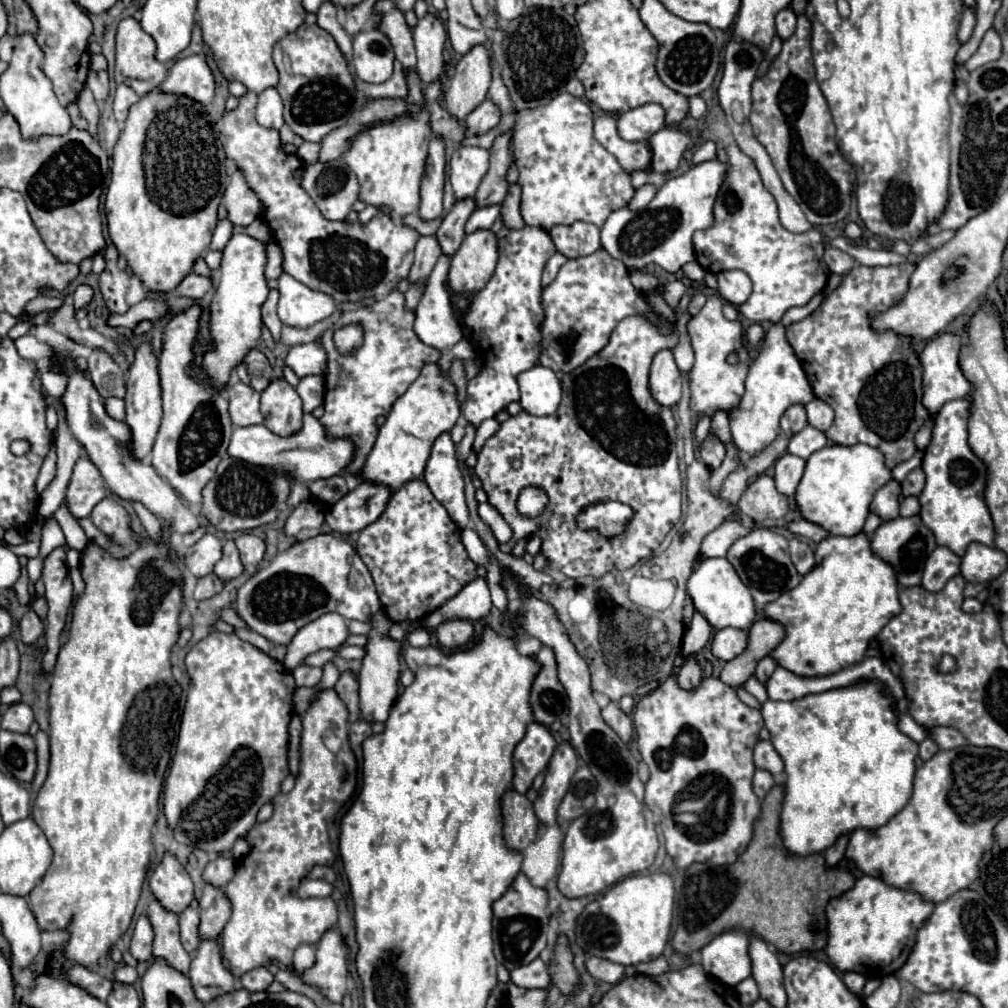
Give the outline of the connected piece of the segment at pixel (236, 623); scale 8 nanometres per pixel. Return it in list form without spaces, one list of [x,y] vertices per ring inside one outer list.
[[[224,609],[224,611],[220,613],[220,617],[222,617],[222,621],[230,623],[230,625],[236,627],[236,629],[248,629],[246,621],[244,621],[244,619],[234,611],[234,609]]]

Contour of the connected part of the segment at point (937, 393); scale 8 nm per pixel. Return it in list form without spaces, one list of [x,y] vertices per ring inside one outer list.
[[[940,333],[938,337],[930,339],[924,347],[924,351],[920,353],[920,361],[924,365],[924,407],[928,407],[928,411],[932,411],[930,415],[930,421],[916,433],[916,447],[920,451],[924,451],[930,443],[930,437],[932,437],[932,417],[936,415],[936,411],[946,403],[946,401],[952,401],[952,399],[962,399],[966,397],[970,391],[972,391],[972,383],[964,377],[962,369],[960,369],[960,349],[962,349],[962,339],[954,333]]]

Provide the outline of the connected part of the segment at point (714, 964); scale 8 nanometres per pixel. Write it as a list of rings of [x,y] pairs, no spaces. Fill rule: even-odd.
[[[726,931],[716,935],[708,945],[702,947],[700,955],[704,971],[724,985],[734,987],[752,973],[748,957],[748,935],[742,931]]]

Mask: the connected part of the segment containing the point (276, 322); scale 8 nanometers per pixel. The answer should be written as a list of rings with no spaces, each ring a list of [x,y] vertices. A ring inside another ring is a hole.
[[[272,289],[266,303],[262,305],[262,321],[264,325],[270,329],[272,337],[278,341],[280,337],[280,329],[282,329],[282,321],[278,319],[278,313],[276,313],[276,305],[278,305],[278,289]]]

